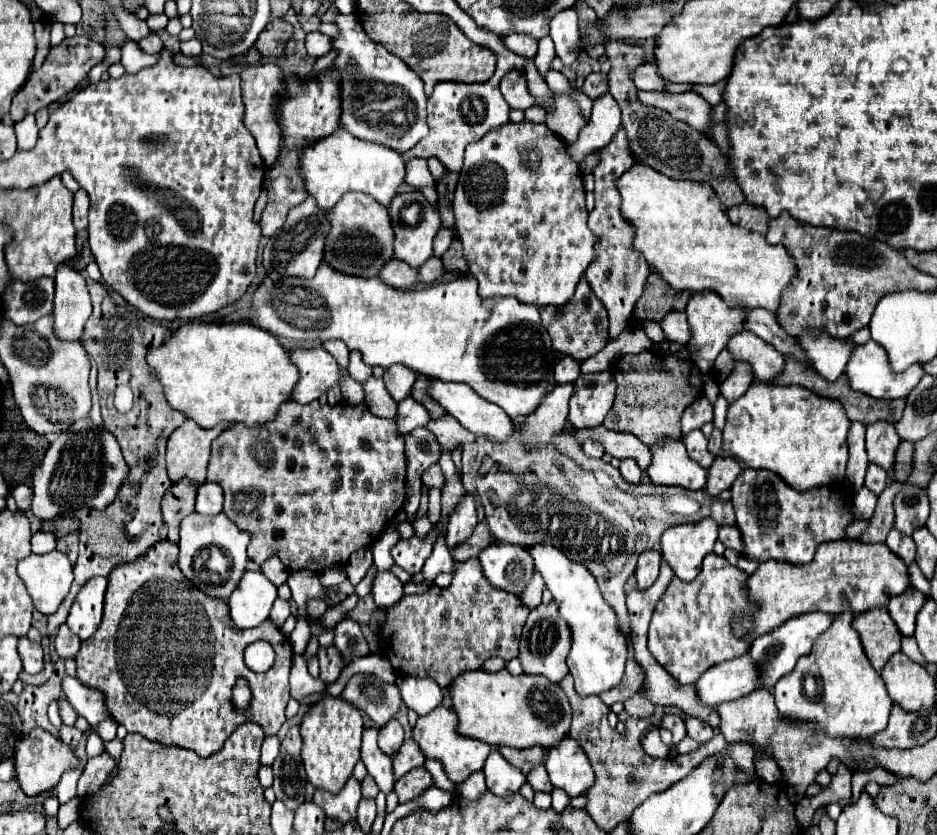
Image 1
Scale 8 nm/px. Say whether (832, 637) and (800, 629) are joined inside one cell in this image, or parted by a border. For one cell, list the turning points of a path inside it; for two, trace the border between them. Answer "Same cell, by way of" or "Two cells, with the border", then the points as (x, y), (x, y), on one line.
Two cells, with the border (771, 690), (783, 676), (790, 674), (795, 669), (797, 662), (802, 657), (807, 657), (811, 653), (815, 640), (834, 622), (834, 615)

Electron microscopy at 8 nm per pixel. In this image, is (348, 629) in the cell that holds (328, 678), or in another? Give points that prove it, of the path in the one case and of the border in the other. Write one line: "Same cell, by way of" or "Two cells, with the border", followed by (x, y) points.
Two cells, with the border (334, 646), (334, 649), (337, 649), (342, 654), (342, 657), (344, 658), (344, 662), (346, 663), (346, 665)

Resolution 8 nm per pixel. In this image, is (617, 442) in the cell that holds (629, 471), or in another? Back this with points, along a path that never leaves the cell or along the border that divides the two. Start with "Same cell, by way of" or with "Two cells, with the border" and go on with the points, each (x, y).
Two cells, with the border (621, 460), (629, 458), (635, 460), (636, 465), (639, 465), (639, 468), (641, 469), (643, 480)

